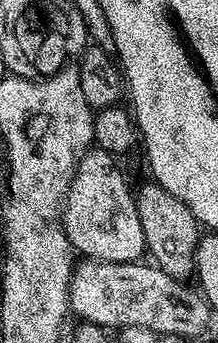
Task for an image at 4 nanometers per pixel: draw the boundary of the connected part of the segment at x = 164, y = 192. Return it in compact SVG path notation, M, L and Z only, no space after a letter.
M147 178L136 189L137 209L143 222L145 242L154 263L165 273L179 279L188 279L196 271L196 252L201 237L201 225L187 205L175 194L152 178Z

